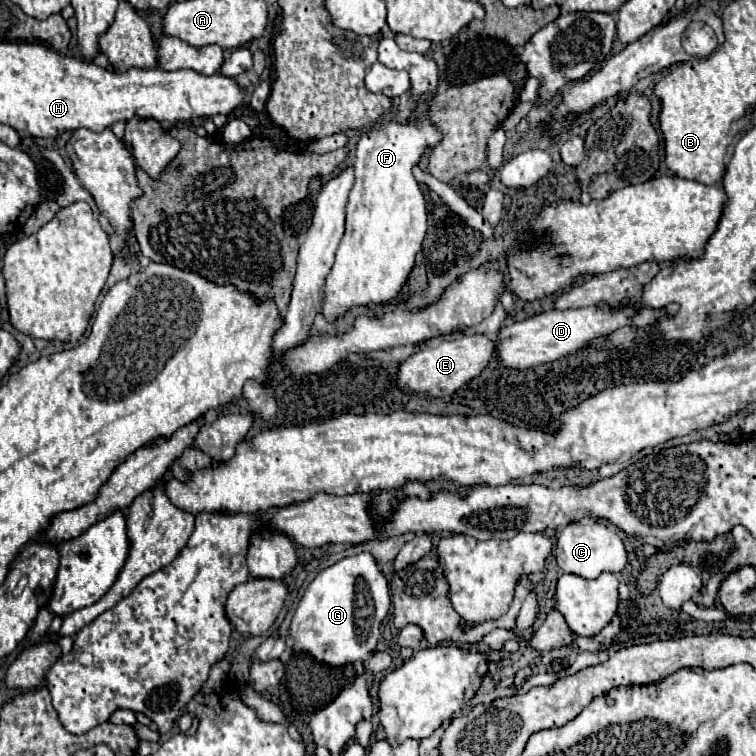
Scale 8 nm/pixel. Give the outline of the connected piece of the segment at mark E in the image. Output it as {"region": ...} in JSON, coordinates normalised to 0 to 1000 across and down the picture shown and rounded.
{"region":[[[610,442],[610,444],[583,447],[581,452],[573,452],[552,463],[546,471],[530,479],[528,511],[533,516],[560,519],[567,524],[594,524],[610,511],[615,511],[623,500],[634,497],[647,484],[652,471],[655,471],[655,452],[647,450],[642,442]]]}

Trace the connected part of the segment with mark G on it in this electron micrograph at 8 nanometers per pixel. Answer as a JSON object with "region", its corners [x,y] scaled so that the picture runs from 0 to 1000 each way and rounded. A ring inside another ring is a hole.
{"region":[[[488,730],[459,735],[425,754],[406,775],[385,823],[390,860],[406,860],[406,865],[435,881],[485,876],[496,862],[504,841],[501,825],[515,812],[515,799],[512,767],[499,751],[496,738]]]}

